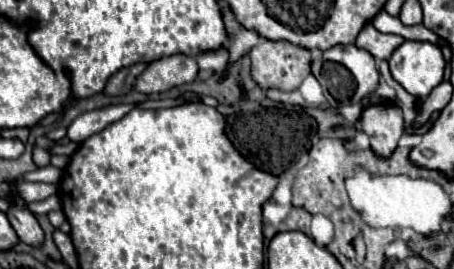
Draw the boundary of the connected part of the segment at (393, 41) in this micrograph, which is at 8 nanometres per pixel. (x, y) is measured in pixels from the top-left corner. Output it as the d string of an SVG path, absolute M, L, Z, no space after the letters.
M367 24L361 30L361 34L357 36L355 46L367 50L371 56L375 56L379 60L389 60L393 50L397 50L397 46L401 46L403 42L405 42L405 38L401 38L397 34L383 34L375 26Z

